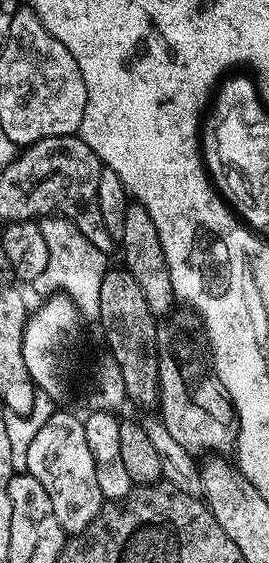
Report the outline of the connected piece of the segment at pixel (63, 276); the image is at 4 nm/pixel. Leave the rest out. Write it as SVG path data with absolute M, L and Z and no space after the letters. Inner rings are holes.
M50 216L40 219L39 225L43 240L47 240L47 268L40 276L40 285L50 286L50 291L68 296L82 319L99 319L99 287L107 269L106 251L95 248L91 240L65 218Z

